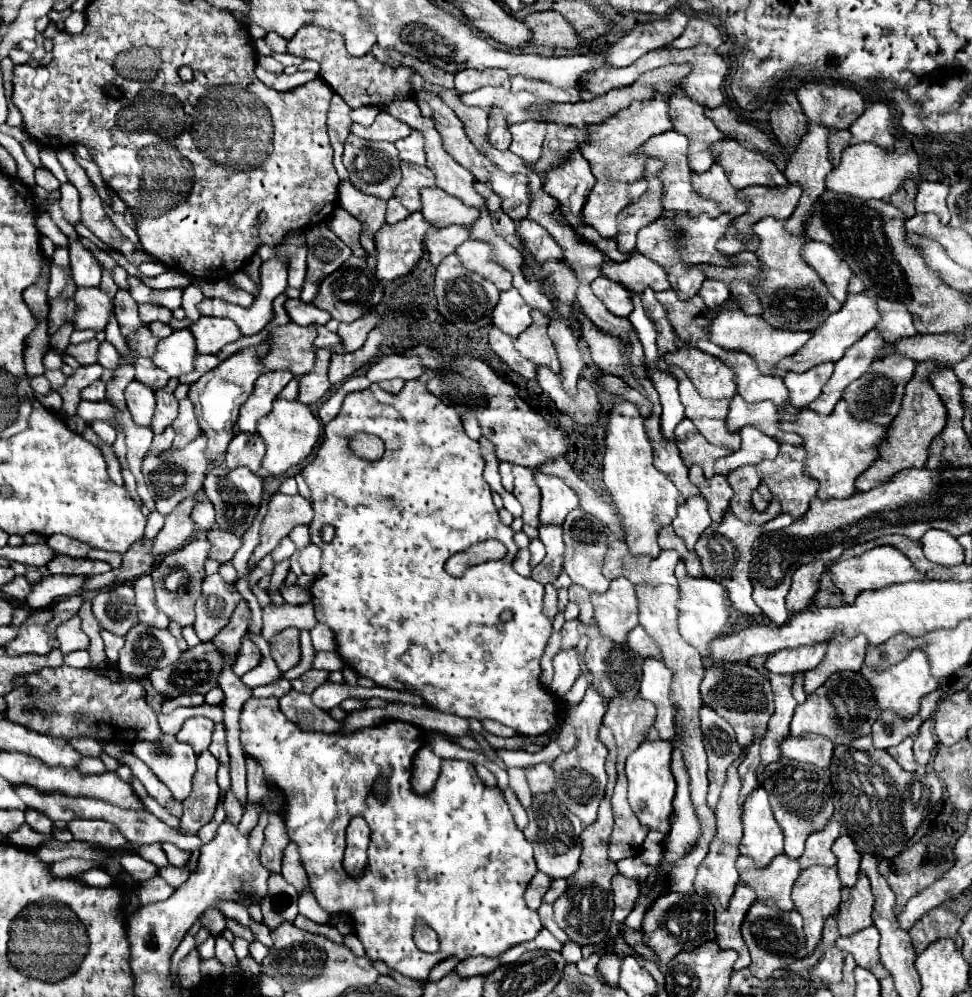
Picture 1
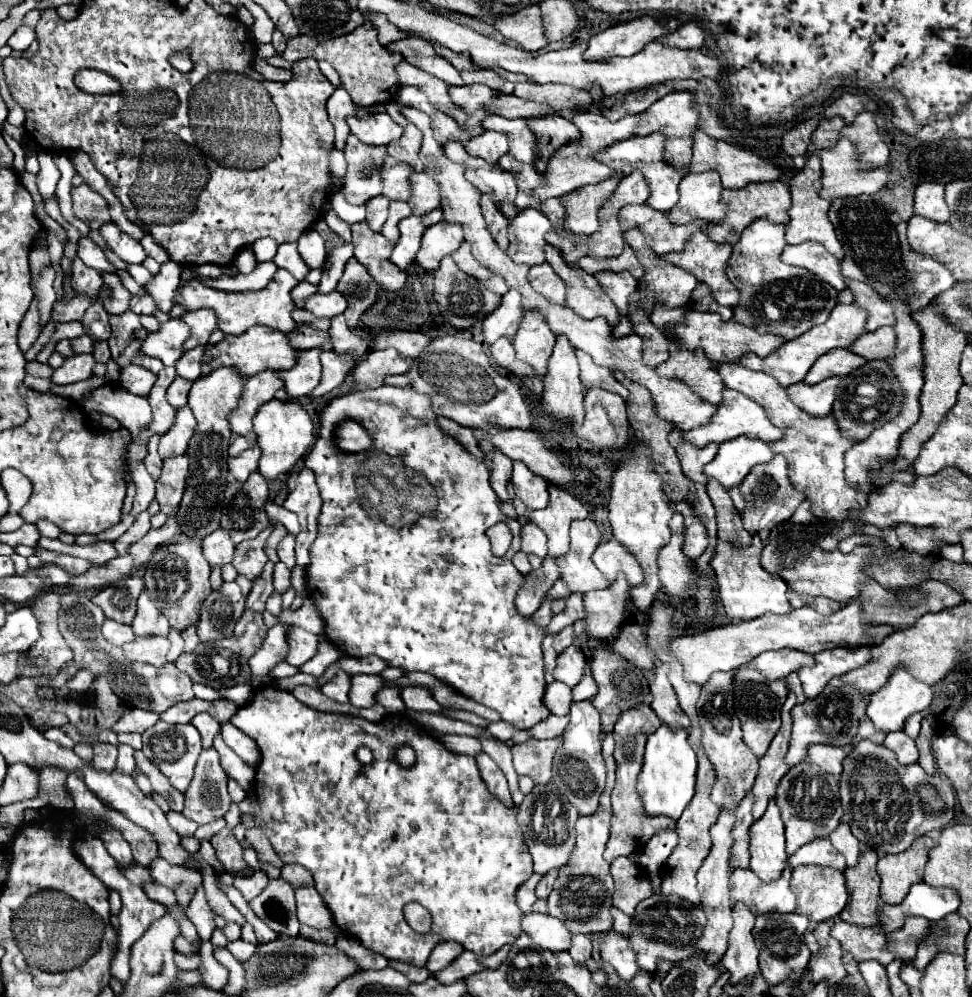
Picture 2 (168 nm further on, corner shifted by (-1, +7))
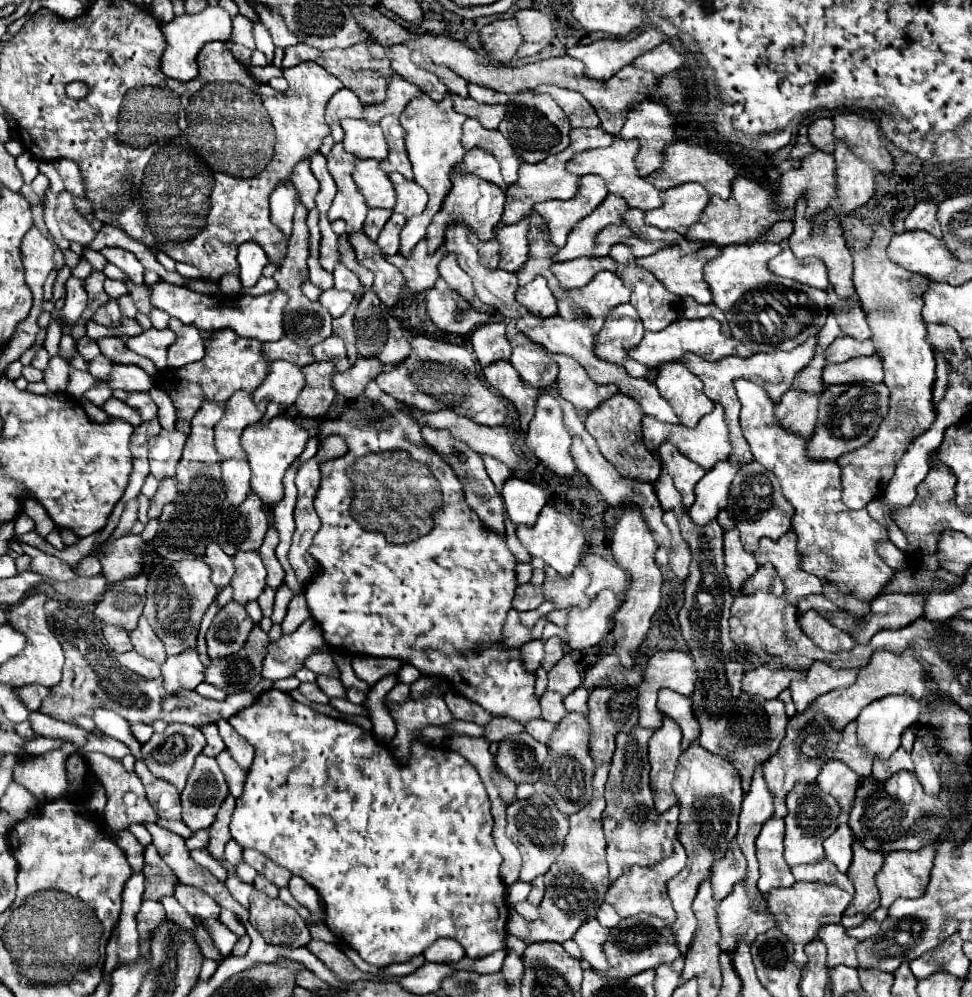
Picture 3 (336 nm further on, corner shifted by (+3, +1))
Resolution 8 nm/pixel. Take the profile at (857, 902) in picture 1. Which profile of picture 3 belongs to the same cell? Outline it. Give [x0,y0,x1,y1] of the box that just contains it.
[841,843,883,929]

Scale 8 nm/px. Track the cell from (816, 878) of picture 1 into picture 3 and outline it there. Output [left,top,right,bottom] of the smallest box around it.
[767,881,851,967]

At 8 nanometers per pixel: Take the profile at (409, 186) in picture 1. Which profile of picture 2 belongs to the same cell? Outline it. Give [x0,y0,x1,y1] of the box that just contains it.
[381,163,413,201]

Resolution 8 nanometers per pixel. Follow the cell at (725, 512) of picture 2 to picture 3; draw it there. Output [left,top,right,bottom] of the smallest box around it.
[723,529,757,591]

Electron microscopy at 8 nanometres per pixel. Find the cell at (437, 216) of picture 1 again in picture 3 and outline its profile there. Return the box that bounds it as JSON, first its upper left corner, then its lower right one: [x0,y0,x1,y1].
[389,173,427,219]

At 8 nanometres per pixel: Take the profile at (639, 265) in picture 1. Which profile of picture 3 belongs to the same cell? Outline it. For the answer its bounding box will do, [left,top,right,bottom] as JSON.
[553,255,617,289]

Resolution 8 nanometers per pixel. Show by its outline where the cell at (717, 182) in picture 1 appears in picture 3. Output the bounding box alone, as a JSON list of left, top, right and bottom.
[645,183,711,235]

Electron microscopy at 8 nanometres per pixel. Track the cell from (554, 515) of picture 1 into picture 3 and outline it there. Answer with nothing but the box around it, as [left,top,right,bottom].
[517,505,585,575]

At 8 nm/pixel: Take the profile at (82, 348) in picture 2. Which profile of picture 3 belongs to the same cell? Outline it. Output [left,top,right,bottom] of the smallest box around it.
[59,335,77,359]

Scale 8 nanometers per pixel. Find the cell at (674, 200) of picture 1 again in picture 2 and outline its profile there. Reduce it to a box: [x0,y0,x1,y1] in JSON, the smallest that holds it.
[597,133,681,213]

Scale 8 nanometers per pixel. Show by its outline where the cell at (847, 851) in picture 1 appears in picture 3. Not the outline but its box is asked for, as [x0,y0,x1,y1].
[825,825,853,873]

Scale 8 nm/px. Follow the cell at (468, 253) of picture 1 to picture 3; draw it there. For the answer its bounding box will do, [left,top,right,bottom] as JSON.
[439,253,493,311]

